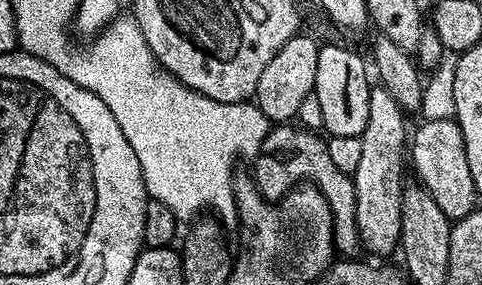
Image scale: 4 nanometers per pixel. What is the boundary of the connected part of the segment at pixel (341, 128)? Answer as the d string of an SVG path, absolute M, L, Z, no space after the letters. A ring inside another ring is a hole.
M320 45L317 56L315 95L321 103L325 124L323 130L330 136L357 136L362 138L365 124L369 124L369 96L373 82L367 79L369 66L355 50L347 46Z

